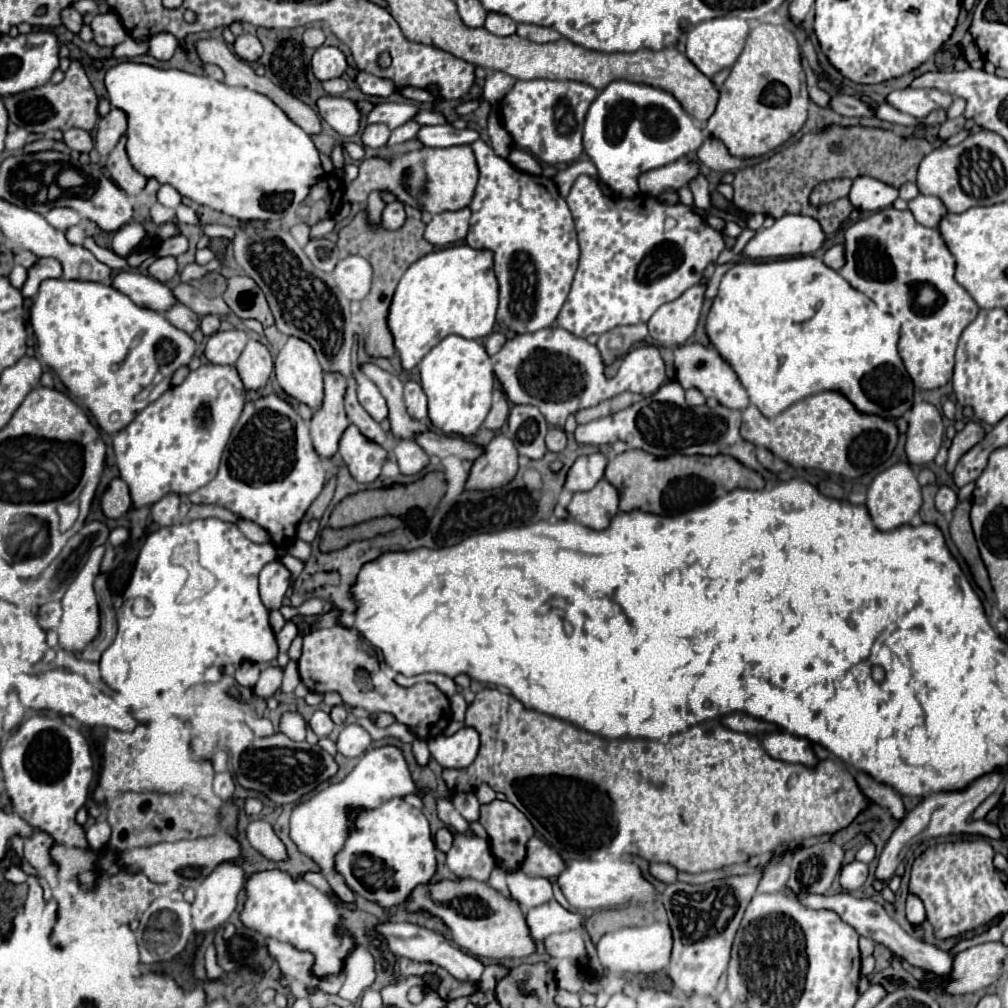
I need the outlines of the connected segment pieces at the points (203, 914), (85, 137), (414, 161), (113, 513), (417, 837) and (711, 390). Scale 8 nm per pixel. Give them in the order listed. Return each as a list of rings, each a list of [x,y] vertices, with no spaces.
[[[218,865],[218,869],[206,877],[196,889],[196,899],[192,903],[196,933],[206,935],[230,919],[238,903],[242,881],[244,871],[240,865]]]
[[[68,129],[68,131],[64,131],[64,143],[70,149],[80,151],[80,153],[90,153],[92,147],[94,147],[94,141],[92,141],[90,133],[84,131],[84,129]]]
[[[454,145],[446,149],[422,147],[402,153],[392,159],[370,157],[360,163],[360,173],[346,185],[346,199],[350,203],[364,203],[370,191],[386,191],[400,203],[416,207],[420,211],[442,213],[456,211],[470,205],[478,183],[478,167],[474,153],[468,145]]]
[[[112,479],[104,497],[102,497],[104,515],[110,519],[118,519],[124,513],[128,513],[130,505],[132,505],[132,499],[130,499],[128,485],[122,479]]]
[[[390,799],[376,809],[358,809],[334,867],[346,885],[368,901],[384,909],[402,905],[414,885],[430,881],[436,873],[436,849],[426,817],[404,799]]]
[[[698,343],[692,345],[680,345],[674,349],[674,367],[676,367],[676,379],[684,389],[696,387],[704,397],[714,397],[720,405],[728,409],[746,409],[748,407],[748,395],[742,389],[736,373],[718,357],[718,351],[712,347],[702,347]]]

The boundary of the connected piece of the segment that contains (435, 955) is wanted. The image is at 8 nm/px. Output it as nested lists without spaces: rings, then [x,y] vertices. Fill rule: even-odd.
[[[386,921],[386,923],[376,925],[374,933],[388,945],[392,955],[406,957],[406,959],[412,959],[412,961],[436,963],[436,965],[444,967],[458,981],[468,981],[470,983],[470,981],[478,981],[482,977],[484,963],[478,957],[458,949],[456,945],[450,945],[440,933],[434,933],[430,929],[424,929],[424,927],[418,927],[418,925],[412,925],[412,923],[396,923],[396,921]]]

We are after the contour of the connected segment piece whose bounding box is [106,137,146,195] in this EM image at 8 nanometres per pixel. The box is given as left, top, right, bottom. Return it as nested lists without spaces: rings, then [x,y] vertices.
[[[122,137],[122,139],[118,141],[118,145],[114,147],[114,151],[108,155],[106,169],[108,169],[110,177],[114,179],[114,183],[116,183],[120,189],[124,189],[124,191],[130,193],[130,195],[136,195],[136,193],[140,193],[142,187],[146,185],[146,177],[140,175],[140,173],[132,167],[132,163],[130,163],[130,159],[128,159],[128,155],[126,155],[124,145],[126,145],[126,137]]]

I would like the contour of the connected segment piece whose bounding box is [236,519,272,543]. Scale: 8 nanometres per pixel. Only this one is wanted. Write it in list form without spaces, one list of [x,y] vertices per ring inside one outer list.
[[[240,519],[236,525],[250,541],[254,541],[254,543],[272,543],[268,531],[264,531],[260,525],[256,525],[252,521],[246,521],[246,519]]]

